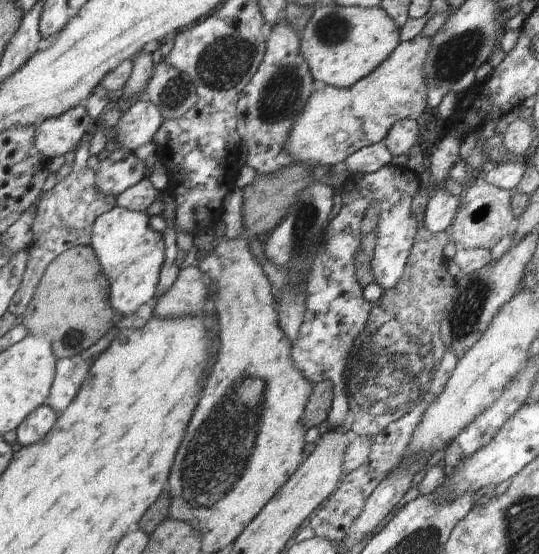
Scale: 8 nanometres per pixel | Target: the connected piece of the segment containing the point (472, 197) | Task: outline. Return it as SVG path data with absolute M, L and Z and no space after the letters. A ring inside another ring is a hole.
M478 175L475 185L465 189L460 197L456 218L449 230L450 241L457 251L481 248L492 250L516 227L516 213L511 205L514 192L489 185Z

